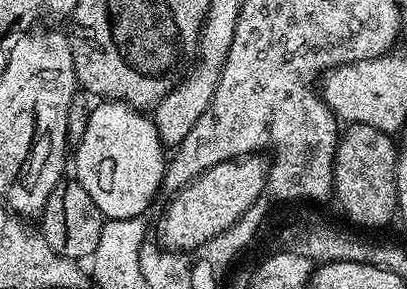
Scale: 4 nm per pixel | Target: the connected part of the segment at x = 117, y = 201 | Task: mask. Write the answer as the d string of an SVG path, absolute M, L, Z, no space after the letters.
M103 99L93 115L89 115L89 127L85 127L85 135L74 146L74 176L81 187L89 191L89 199L97 203L104 218L123 220L143 217L155 192L163 189L163 172L168 163L163 152L163 140L157 135L154 120L146 112L123 101Z

